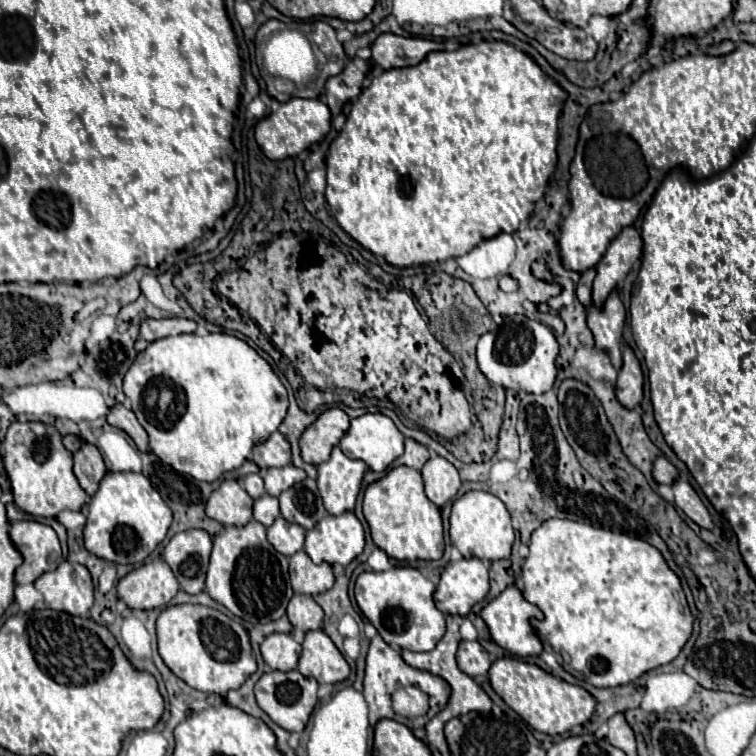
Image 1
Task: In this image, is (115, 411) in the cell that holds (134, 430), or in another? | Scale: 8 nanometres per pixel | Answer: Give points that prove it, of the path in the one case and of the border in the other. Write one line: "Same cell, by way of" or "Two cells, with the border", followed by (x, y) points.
Same cell, by way of (124, 421)

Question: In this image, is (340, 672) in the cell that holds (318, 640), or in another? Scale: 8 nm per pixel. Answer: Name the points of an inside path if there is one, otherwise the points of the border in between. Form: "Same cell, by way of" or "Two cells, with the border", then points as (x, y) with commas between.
Same cell, by way of (318, 652), (325, 663), (329, 674)

